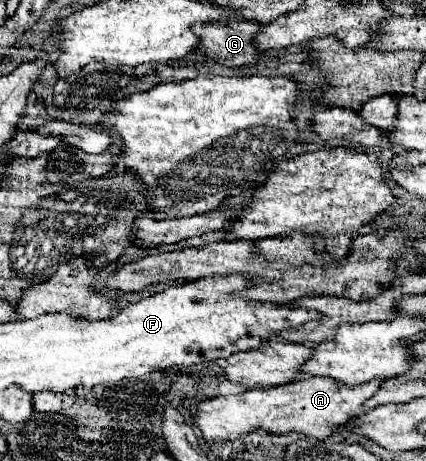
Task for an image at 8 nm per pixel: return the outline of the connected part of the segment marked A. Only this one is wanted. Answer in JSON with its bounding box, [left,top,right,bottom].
[194,376,386,442]

